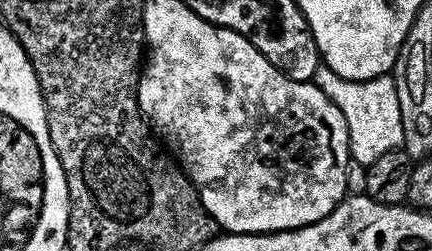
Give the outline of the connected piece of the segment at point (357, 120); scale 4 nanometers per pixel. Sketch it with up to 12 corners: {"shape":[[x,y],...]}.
{"shape":[[392,76],[312,82],[347,119],[349,156],[368,167],[403,146]]}

